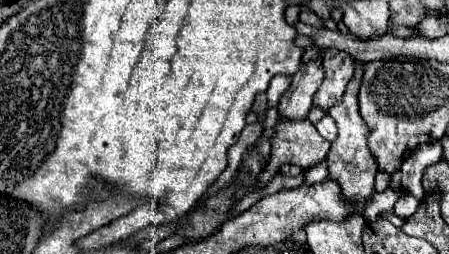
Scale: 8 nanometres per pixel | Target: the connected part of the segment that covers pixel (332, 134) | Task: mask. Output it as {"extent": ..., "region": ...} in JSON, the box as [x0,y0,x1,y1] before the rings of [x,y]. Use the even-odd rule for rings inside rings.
{"extent":[316,115,336,141],"region":[[[324,115],[318,123],[316,123],[318,133],[326,139],[326,141],[334,141],[336,139],[336,121],[330,115]]]}

